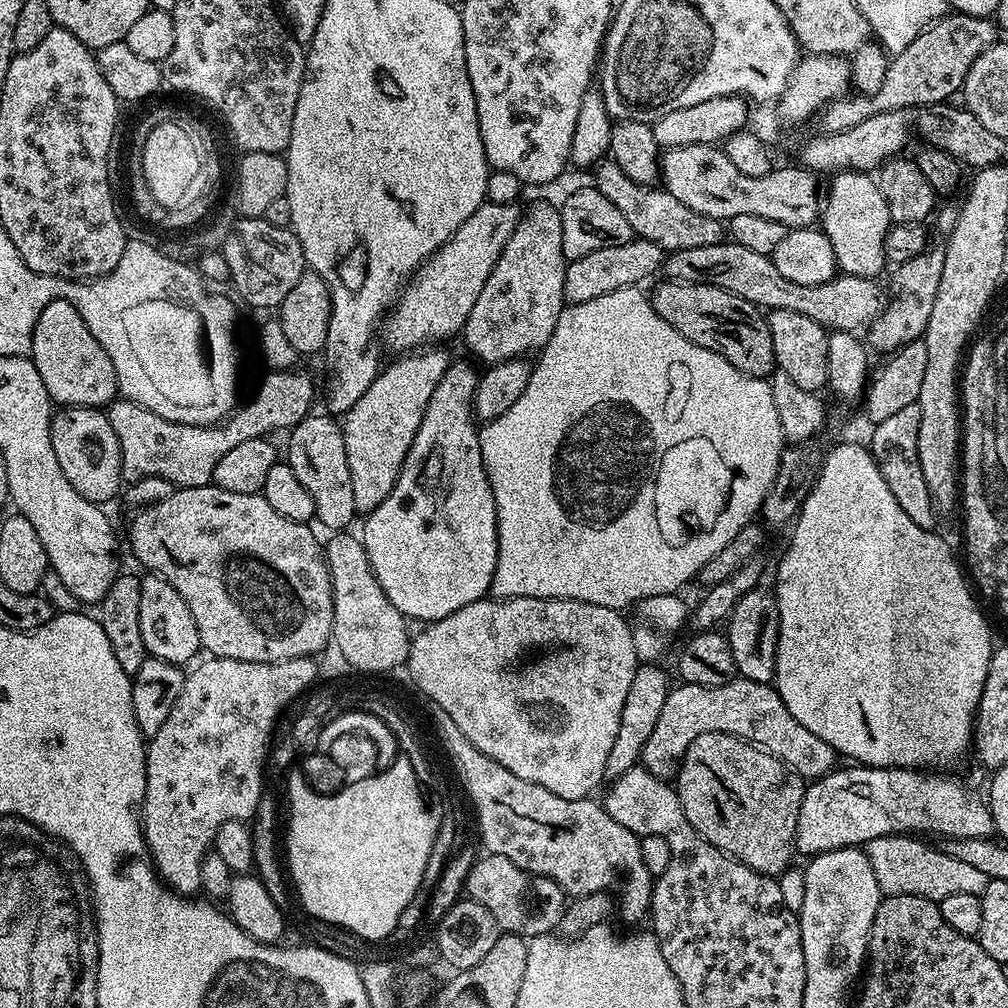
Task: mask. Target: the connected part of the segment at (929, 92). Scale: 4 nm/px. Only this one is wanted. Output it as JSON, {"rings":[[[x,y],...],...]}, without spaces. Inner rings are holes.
{"rings":[[[949,14],[935,20],[906,50],[895,53],[888,61],[886,78],[878,94],[867,101],[869,113],[889,112],[899,108],[927,109],[940,106],[952,95],[961,91],[963,80],[974,60],[987,47],[998,40],[998,25],[995,19],[986,16],[961,16]]]}

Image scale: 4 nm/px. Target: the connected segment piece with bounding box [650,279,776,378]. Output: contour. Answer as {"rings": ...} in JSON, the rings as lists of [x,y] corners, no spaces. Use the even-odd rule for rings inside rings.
{"rings":[[[670,279],[663,283],[650,292],[658,318],[666,318],[666,322],[670,322],[678,334],[690,338],[690,342],[714,350],[714,354],[722,354],[730,366],[742,370],[747,376],[771,377],[776,359],[768,321],[761,309],[746,302],[746,298],[738,298],[718,286],[683,284]]]}

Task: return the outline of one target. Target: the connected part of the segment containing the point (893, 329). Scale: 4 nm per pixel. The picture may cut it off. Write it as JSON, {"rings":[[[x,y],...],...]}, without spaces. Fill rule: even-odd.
{"rings":[[[929,246],[922,254],[910,258],[906,262],[895,265],[896,273],[892,276],[892,288],[900,292],[885,303],[880,316],[874,318],[866,328],[866,344],[869,349],[891,354],[903,344],[919,340],[924,335],[930,322],[930,310],[934,310],[934,298],[938,294],[938,282],[942,282],[943,247]]]}

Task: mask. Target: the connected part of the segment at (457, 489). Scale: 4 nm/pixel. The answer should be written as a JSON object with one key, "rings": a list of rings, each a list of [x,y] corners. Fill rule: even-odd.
{"rings":[[[460,360],[457,362],[449,363],[446,374],[442,374],[442,382],[438,382],[437,389],[434,390],[434,395],[431,396],[430,402],[426,406],[426,414],[422,414],[422,426],[418,426],[418,434],[414,434],[414,442],[410,446],[410,450],[406,454],[406,458],[402,462],[402,470],[398,474],[398,482],[394,482],[394,490],[390,490],[390,494],[386,494],[386,498],[382,498],[382,502],[370,513],[367,513],[366,519],[368,520],[364,524],[364,532],[362,531],[362,539],[364,541],[364,549],[366,554],[370,558],[370,566],[374,570],[374,574],[378,578],[378,582],[382,586],[382,590],[390,602],[394,602],[394,606],[398,611],[403,614],[409,621],[415,622],[415,620],[424,620],[420,622],[431,622],[433,620],[441,620],[446,618],[446,614],[454,614],[454,610],[462,610],[462,606],[470,606],[470,602],[478,602],[485,599],[491,593],[492,579],[494,578],[494,570],[498,566],[498,514],[496,513],[496,507],[494,506],[494,490],[490,490],[490,478],[486,474],[486,466],[482,462],[482,446],[480,445],[480,434],[478,431],[477,421],[474,419],[474,413],[472,411],[472,399],[476,393],[476,382],[478,379],[477,369],[472,369],[466,361]]]}

